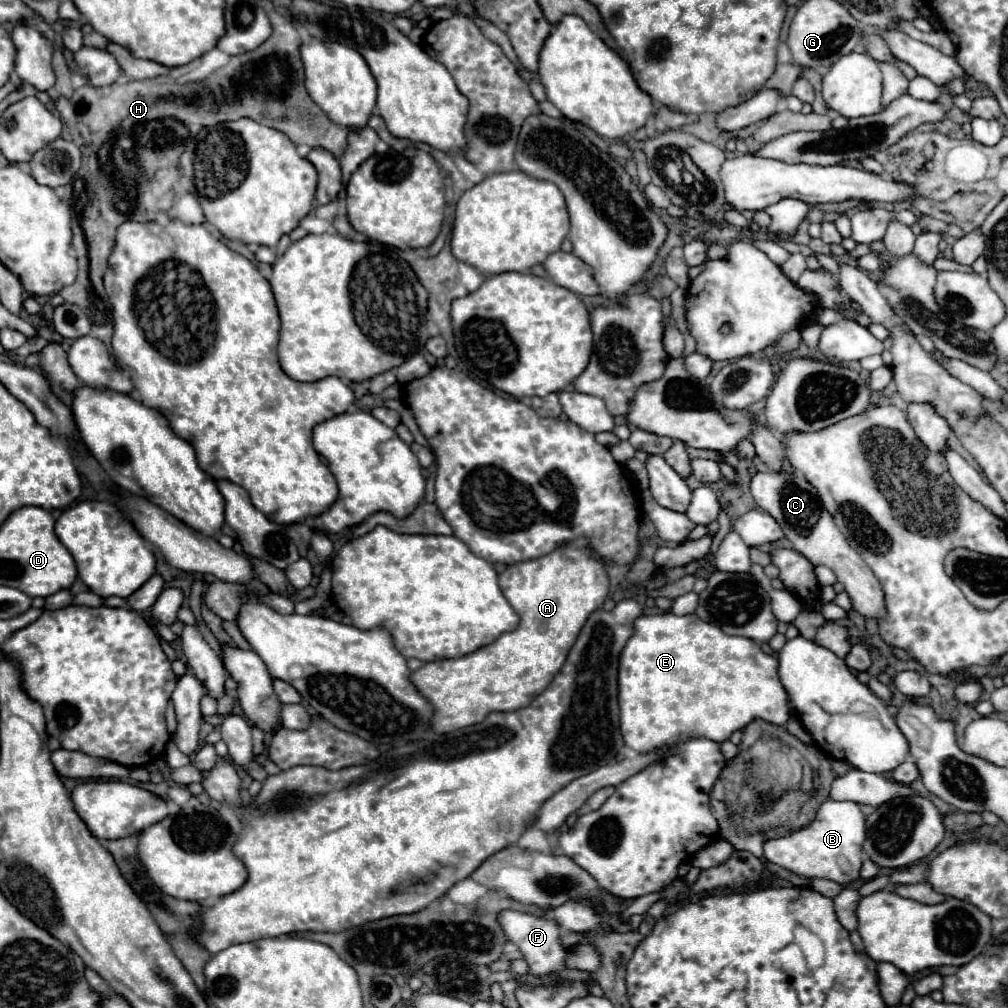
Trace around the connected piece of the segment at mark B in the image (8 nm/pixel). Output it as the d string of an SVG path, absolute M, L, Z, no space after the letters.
M827 799L811 825L779 839L771 839L765 843L765 859L789 869L803 877L819 877L831 879L839 885L847 885L859 877L861 863L865 859L863 851L865 841L865 815L859 805L853 801L833 801Z

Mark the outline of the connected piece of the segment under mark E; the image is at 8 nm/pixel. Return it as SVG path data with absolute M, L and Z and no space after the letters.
M673 613L641 615L635 621L635 633L627 641L627 645L621 653L621 659L619 659L619 707L621 707L621 733L623 733L623 739L625 739L625 745L635 749L637 753L651 753L651 751L657 751L661 747L669 747L669 745L675 745L675 743L681 743L681 741L693 739L693 737L709 737L711 741L721 743L721 741L727 741L735 731L749 725L753 719L765 719L765 721L775 723L775 725L785 725L791 719L787 691L783 689L783 685L779 681L777 659L773 655L765 653L753 639L727 635L721 629L717 629L715 625L709 625L709 623L701 621L697 615L679 617L679 615L673 615Z

